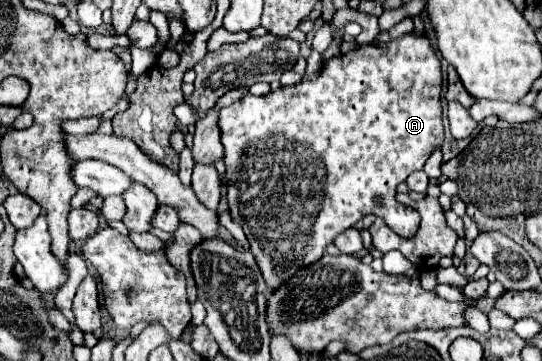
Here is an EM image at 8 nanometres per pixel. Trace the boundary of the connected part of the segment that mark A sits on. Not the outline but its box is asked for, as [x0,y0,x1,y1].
[218,32,444,294]

